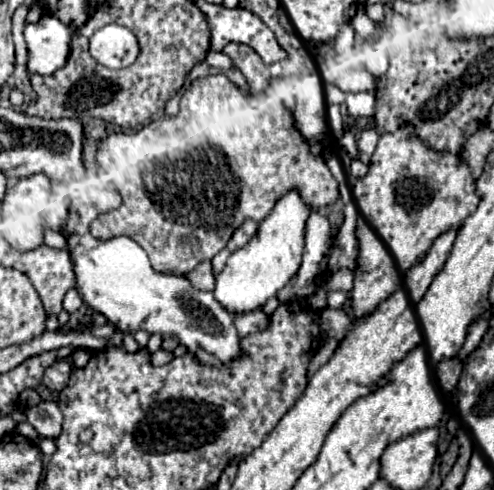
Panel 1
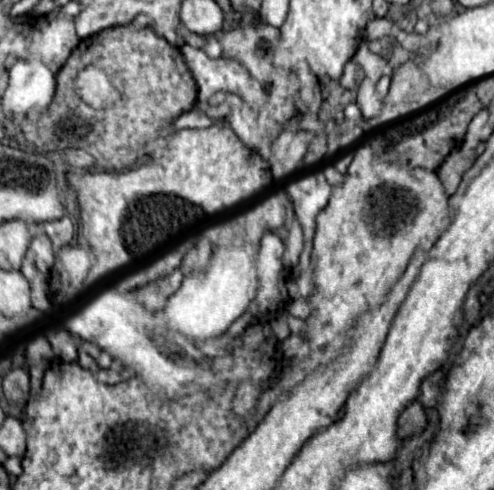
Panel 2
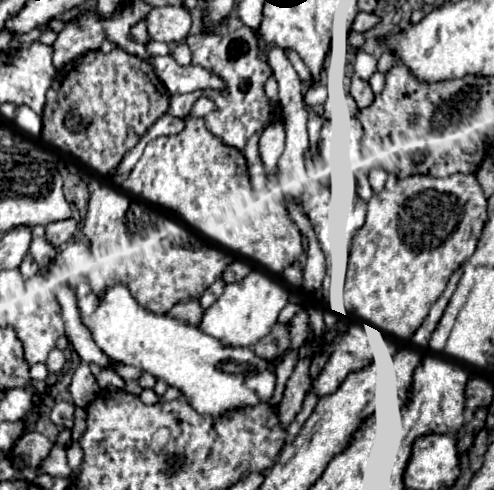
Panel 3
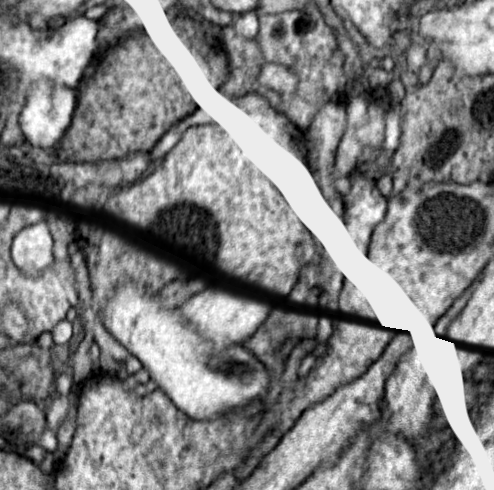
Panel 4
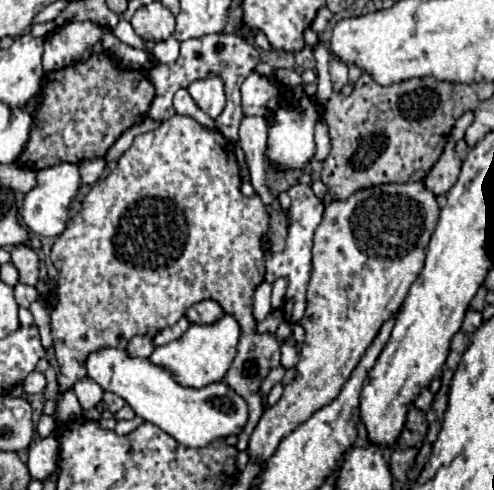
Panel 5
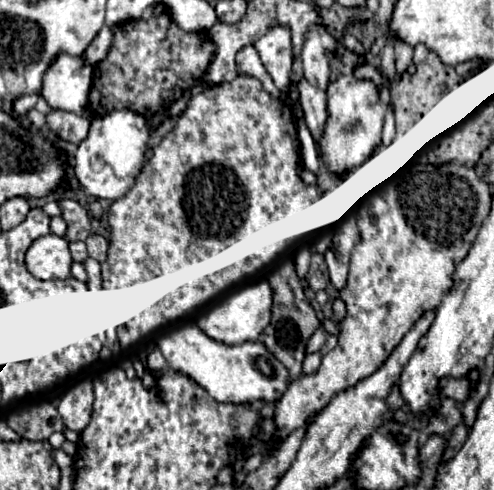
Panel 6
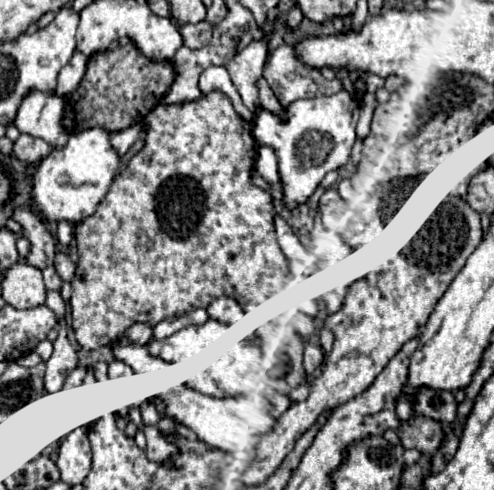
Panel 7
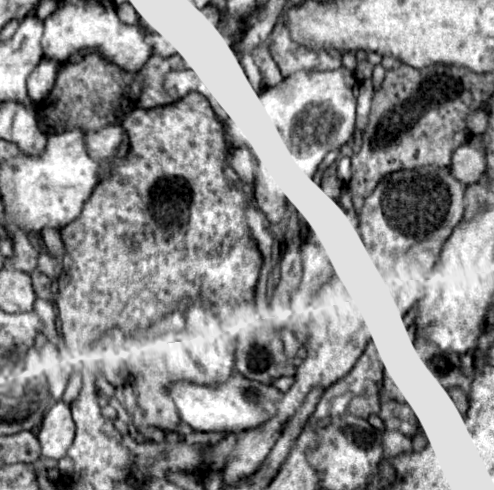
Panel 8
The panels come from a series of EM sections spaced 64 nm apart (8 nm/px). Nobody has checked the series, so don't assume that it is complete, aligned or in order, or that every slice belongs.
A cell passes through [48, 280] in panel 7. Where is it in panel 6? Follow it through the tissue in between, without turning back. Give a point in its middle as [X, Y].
[78, 249]

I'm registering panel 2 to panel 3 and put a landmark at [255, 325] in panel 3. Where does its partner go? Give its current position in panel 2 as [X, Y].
[210, 328]

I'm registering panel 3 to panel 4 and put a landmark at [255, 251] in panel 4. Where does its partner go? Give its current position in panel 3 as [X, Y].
[240, 241]

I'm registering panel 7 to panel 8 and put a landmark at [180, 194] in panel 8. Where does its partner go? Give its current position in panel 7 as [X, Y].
[192, 194]

